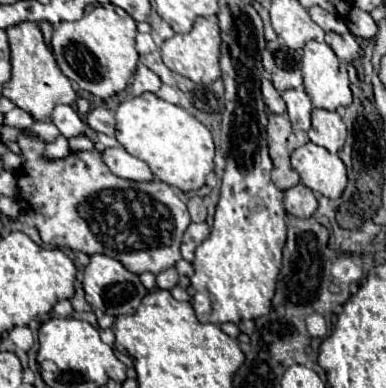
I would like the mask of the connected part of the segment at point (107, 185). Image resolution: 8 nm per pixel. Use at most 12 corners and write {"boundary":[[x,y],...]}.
{"boundary":[[24,129],[16,177],[44,243],[158,275],[186,205],[114,177],[102,153],[44,155]]}

